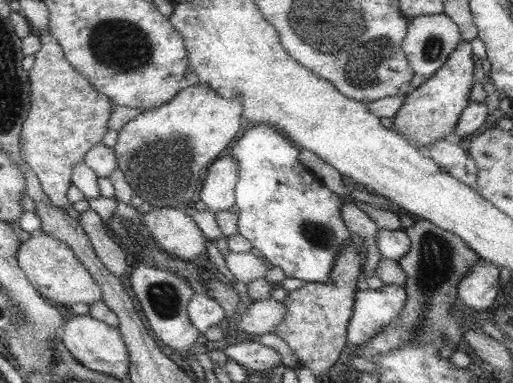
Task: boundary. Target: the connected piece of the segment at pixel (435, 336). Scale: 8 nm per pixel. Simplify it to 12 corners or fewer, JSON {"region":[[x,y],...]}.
{"region":[[419,218],[400,319],[358,346],[397,347],[462,341],[451,315],[459,281],[481,260],[454,232]]}

